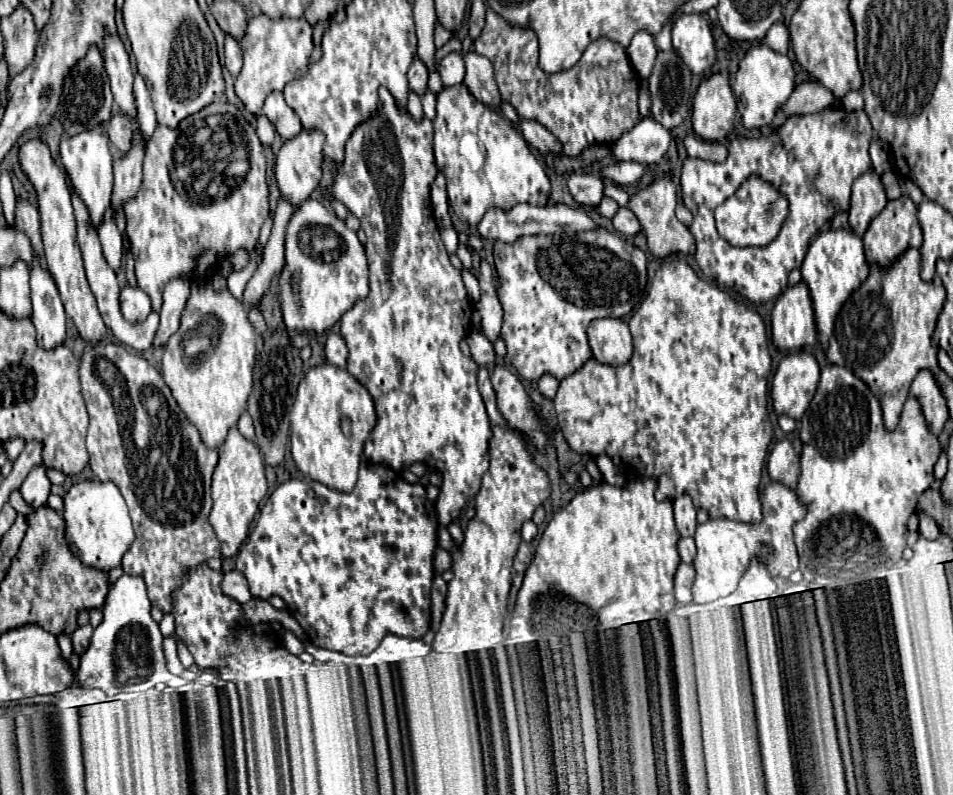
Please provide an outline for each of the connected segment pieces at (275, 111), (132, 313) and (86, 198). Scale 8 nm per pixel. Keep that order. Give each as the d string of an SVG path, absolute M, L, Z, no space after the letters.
M271 92L263 104L261 114L265 114L275 124L275 128L283 140L295 138L295 134L299 134L299 130L301 130L299 116L287 106L283 92Z
M125 286L121 290L121 298L119 298L119 304L121 304L121 314L127 322L131 324L139 324L143 322L149 312L151 312L151 300L147 298L147 294L143 294L143 290L139 288L131 288L131 286Z
M95 126L91 130L85 130L77 136L71 138L63 138L61 146L61 164L65 168L67 178L71 180L71 188L73 192L83 200L83 204L87 206L89 212L89 224L91 228L101 226L103 222L103 214L111 204L111 194L113 194L113 178L111 178L111 170L113 170L113 154L109 150L109 138L107 138L107 130L103 126Z

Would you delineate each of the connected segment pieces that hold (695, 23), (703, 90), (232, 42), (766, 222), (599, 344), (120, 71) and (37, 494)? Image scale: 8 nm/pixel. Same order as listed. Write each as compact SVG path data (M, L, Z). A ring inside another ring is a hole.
M701 14L677 18L673 26L673 48L687 62L693 74L703 74L717 60L711 22Z
M713 74L703 80L693 98L693 130L709 142L723 142L737 116L737 102L729 76Z
M225 38L225 68L231 72L231 76L237 76L243 66L243 52L235 38Z
M751 176L735 194L733 198L727 198L717 210L715 210L715 222L717 232L721 238L725 238L731 246L765 246L775 238L779 232L783 218L787 216L787 200L761 178Z
M603 318L593 320L587 328L589 348L593 352L593 358L607 366L623 366L631 358L631 332L627 330L627 324L617 318Z
M105 34L103 38L103 64L111 82L111 90L117 106L129 116L135 118L135 98L133 98L133 70L129 56L123 48L123 42L115 34Z
M37 466L35 470L31 470L31 474L23 480L19 492L29 506L33 506L33 508L45 506L47 496L51 492L51 482L45 474L45 466Z

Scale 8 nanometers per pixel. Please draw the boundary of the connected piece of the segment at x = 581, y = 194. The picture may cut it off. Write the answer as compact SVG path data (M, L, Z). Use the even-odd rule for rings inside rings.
M571 174L569 190L583 206L597 206L603 198L603 180L593 174Z

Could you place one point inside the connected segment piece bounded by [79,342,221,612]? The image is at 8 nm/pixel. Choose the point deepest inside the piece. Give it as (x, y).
(168, 491)

